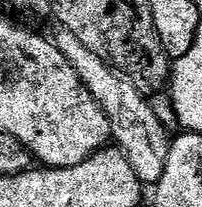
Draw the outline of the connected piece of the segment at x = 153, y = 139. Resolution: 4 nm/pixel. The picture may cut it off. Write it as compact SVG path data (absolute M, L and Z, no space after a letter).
M61 28L55 31L52 34L54 46L66 57L68 64L72 64L76 76L80 76L94 101L102 105L103 112L108 116L111 139L128 156L128 164L132 164L139 180L147 187L157 186L168 164L172 138L171 135L166 135L157 112L150 107L151 99L134 87L120 71L113 70L107 62L100 60L96 52L88 52L88 48L84 48L84 44L80 44L80 40L72 36L72 32Z

